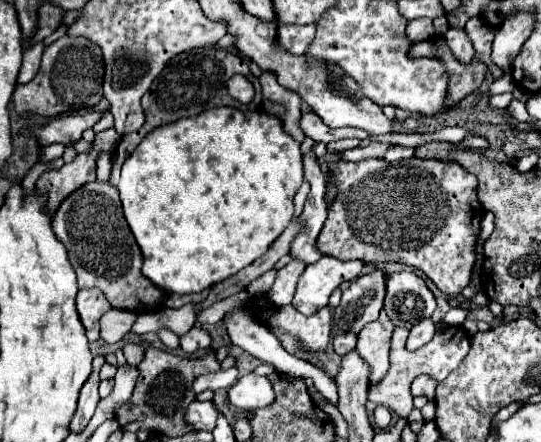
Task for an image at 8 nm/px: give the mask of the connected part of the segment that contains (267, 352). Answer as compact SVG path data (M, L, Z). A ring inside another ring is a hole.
M245 308L233 309L225 315L223 323L226 325L226 329L228 329L228 335L230 335L230 339L232 339L232 345L238 345L238 347L242 347L244 351L248 351L250 355L262 359L264 363L274 365L276 371L280 371L280 373L290 373L292 377L302 377L302 379L306 379L306 377L314 379L314 387L316 387L334 407L338 407L338 389L336 389L334 379L330 379L322 369L310 365L308 361L302 361L302 359L286 353L286 351L282 349L282 345L280 345L280 341L278 341L262 323L258 323L258 319L254 317L254 314L250 310Z

